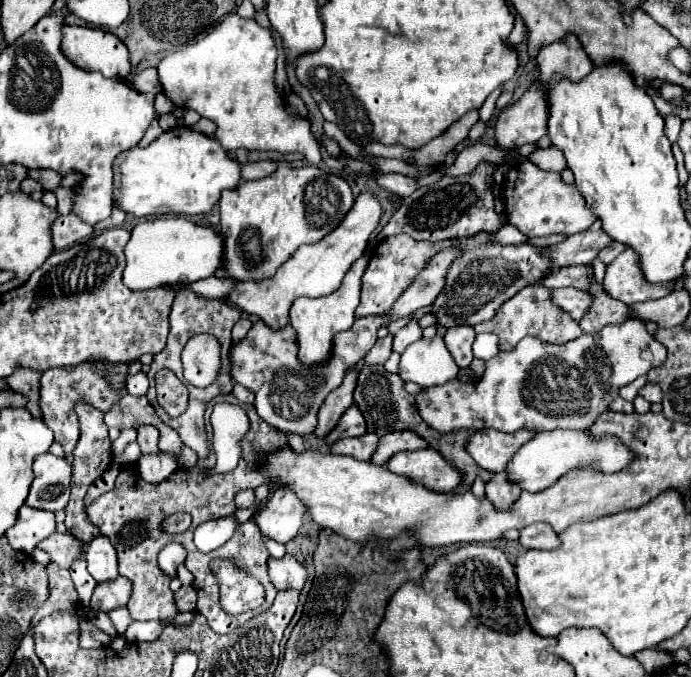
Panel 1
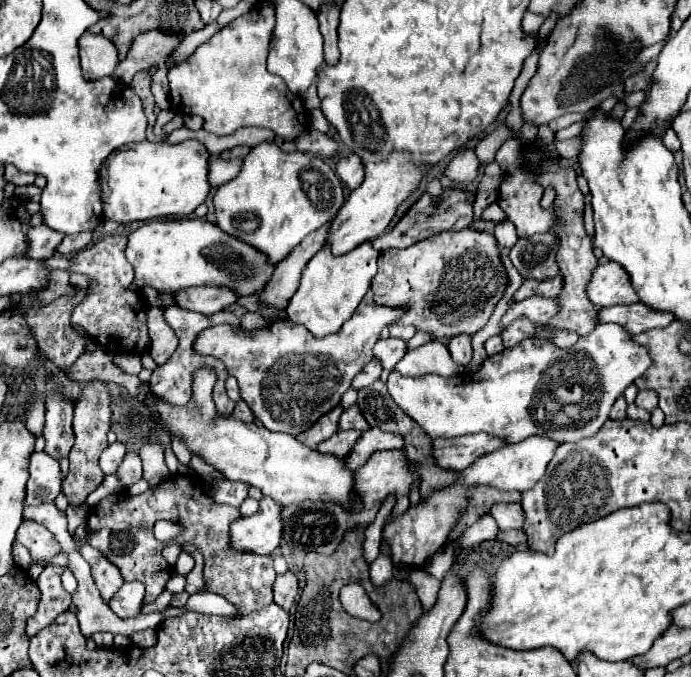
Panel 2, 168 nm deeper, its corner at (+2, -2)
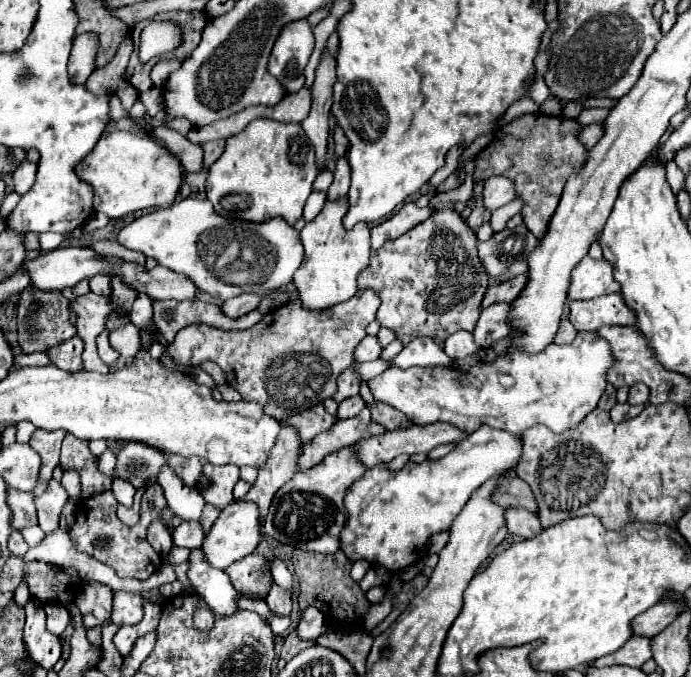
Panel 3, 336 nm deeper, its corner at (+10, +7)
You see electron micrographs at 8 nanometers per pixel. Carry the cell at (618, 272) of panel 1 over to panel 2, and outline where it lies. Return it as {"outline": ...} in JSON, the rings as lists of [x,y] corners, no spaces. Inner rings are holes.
{"outline":[[[613,260],[595,268],[593,278],[587,286],[587,294],[597,308],[615,306],[613,302],[639,302],[639,296],[631,286],[629,274]]]}

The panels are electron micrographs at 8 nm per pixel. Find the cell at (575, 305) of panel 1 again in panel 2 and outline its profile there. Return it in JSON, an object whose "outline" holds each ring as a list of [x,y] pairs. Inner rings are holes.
{"outline":[[[535,294],[531,298],[525,298],[525,300],[515,302],[513,306],[509,306],[507,314],[501,320],[501,326],[505,328],[511,320],[515,320],[519,316],[525,316],[535,324],[547,324],[549,318],[553,318],[559,310],[561,310],[559,298],[545,298],[545,296]]]}

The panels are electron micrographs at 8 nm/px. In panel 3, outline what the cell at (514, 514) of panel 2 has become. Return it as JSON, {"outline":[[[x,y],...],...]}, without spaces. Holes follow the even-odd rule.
{"outline":[[[507,509],[505,519],[507,519],[509,531],[523,539],[537,537],[543,531],[539,517],[535,513],[529,513],[527,509]]]}

